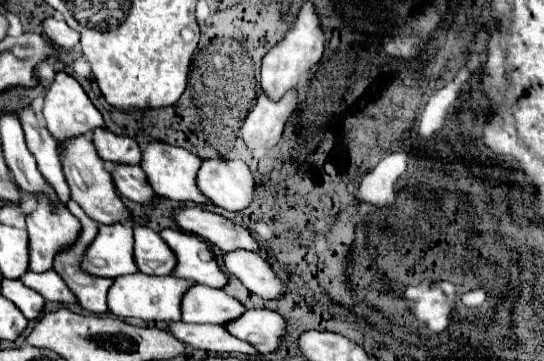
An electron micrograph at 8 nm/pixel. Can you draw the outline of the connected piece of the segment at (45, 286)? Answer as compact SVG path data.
M28 270L28 272L24 272L24 276L20 280L22 280L22 284L28 284L28 288L42 294L44 300L48 300L48 302L62 302L62 304L76 302L70 288L64 284L64 280L54 270L40 272L40 274Z

